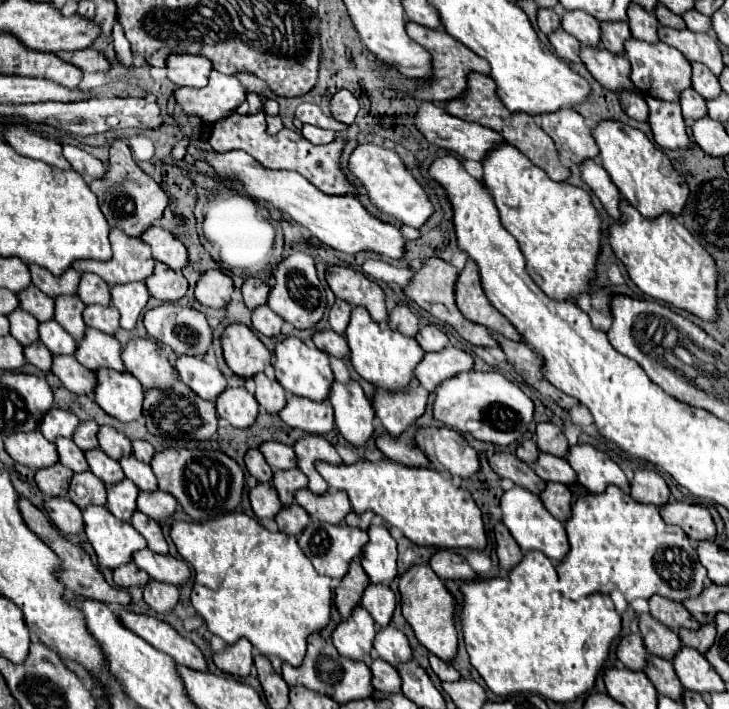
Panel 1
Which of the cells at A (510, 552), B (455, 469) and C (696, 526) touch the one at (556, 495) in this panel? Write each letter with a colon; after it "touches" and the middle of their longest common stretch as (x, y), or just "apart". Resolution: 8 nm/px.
A: apart
B: apart
C: apart

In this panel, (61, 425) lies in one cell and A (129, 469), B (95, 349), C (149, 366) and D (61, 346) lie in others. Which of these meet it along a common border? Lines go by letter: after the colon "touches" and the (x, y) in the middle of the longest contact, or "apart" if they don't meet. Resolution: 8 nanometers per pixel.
A: apart
B: apart
C: apart
D: apart

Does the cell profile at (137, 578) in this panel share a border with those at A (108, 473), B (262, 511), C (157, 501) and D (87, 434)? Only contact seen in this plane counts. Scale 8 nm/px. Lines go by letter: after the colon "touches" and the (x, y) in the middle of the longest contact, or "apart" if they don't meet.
A: apart
B: apart
C: apart
D: apart

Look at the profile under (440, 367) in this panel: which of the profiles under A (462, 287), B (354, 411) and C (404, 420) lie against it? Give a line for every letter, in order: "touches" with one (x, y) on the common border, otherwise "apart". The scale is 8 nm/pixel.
A: apart
B: apart
C: touches (424, 389)

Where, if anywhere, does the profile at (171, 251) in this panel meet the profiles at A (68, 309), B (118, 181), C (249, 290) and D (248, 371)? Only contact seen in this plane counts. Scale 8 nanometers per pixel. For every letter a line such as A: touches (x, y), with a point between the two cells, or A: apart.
A: apart
B: touches (147, 228)
C: apart
D: apart

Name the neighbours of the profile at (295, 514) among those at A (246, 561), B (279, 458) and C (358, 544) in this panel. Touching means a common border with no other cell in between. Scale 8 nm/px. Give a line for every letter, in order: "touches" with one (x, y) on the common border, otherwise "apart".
A: touches (287, 533)
B: apart
C: touches (304, 527)

